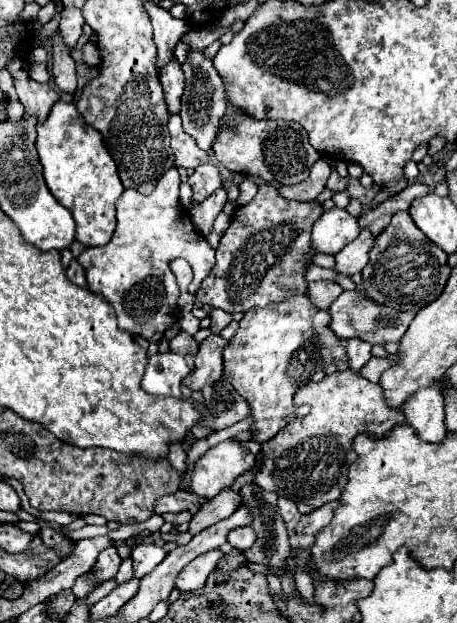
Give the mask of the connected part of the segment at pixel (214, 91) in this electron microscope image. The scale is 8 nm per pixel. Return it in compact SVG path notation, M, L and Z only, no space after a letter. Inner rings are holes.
M189 52L183 64L185 72L185 94L181 100L181 120L183 130L197 142L199 148L211 150L211 142L219 130L219 118L225 114L225 88L221 76L213 68L213 62L203 56L203 52Z

